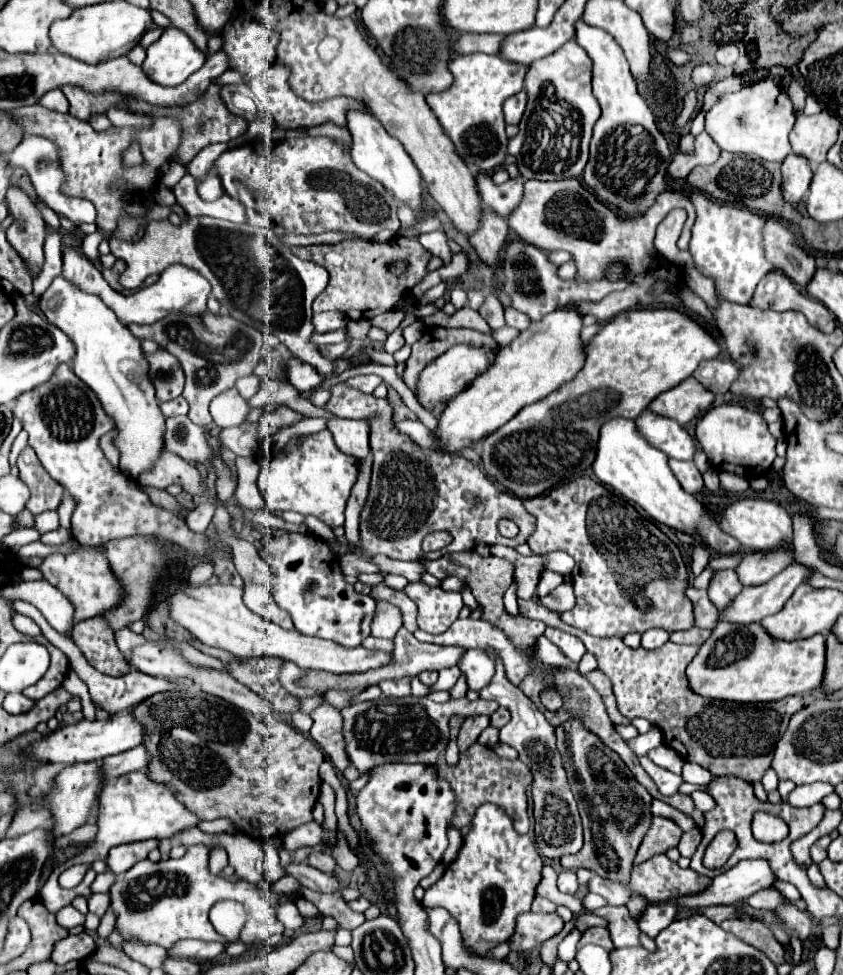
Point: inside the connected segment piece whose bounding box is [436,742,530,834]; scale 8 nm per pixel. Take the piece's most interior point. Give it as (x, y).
(481, 776)

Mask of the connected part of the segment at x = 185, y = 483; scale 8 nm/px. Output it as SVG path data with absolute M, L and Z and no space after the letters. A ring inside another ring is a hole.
M164 450L156 458L152 470L140 476L140 482L144 486L154 486L154 488L166 488L170 484L180 484L186 492L194 496L204 496L204 484L200 482L200 472L196 470L196 466Z

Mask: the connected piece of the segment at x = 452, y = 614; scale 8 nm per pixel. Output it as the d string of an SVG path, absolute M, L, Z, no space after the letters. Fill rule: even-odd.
M408 582L404 594L416 602L418 626L430 634L446 632L464 606L460 592L446 592L424 582Z

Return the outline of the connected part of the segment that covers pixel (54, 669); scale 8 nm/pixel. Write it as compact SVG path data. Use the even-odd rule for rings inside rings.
M48 648L48 652L50 652L50 668L48 668L48 672L40 678L40 682L36 682L34 686L28 686L24 690L24 694L28 698L32 698L32 700L40 700L40 698L48 696L52 690L60 688L66 672L70 668L68 658L66 658L66 654L62 650Z

